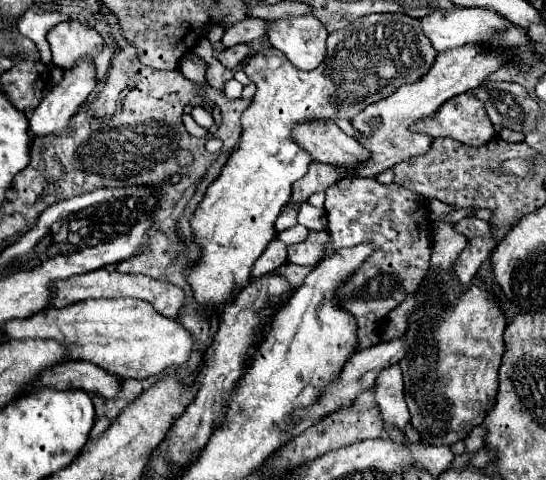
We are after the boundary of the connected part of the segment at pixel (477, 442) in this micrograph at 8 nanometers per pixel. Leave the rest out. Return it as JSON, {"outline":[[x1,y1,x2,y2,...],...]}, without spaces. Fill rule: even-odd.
{"outline":[[475,427,463,441,465,441,465,451,467,453,471,453,471,455,477,453,485,445,485,429,483,427]]}

